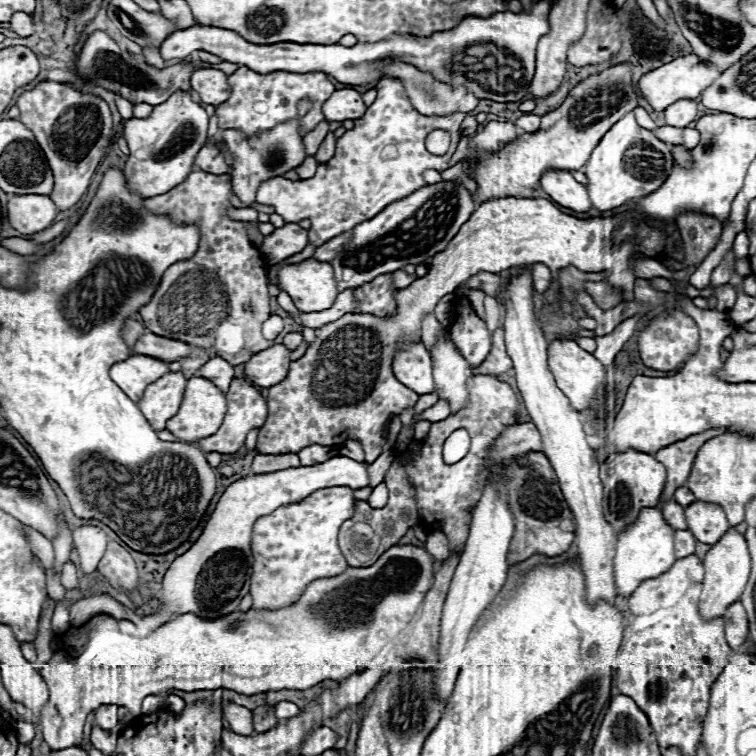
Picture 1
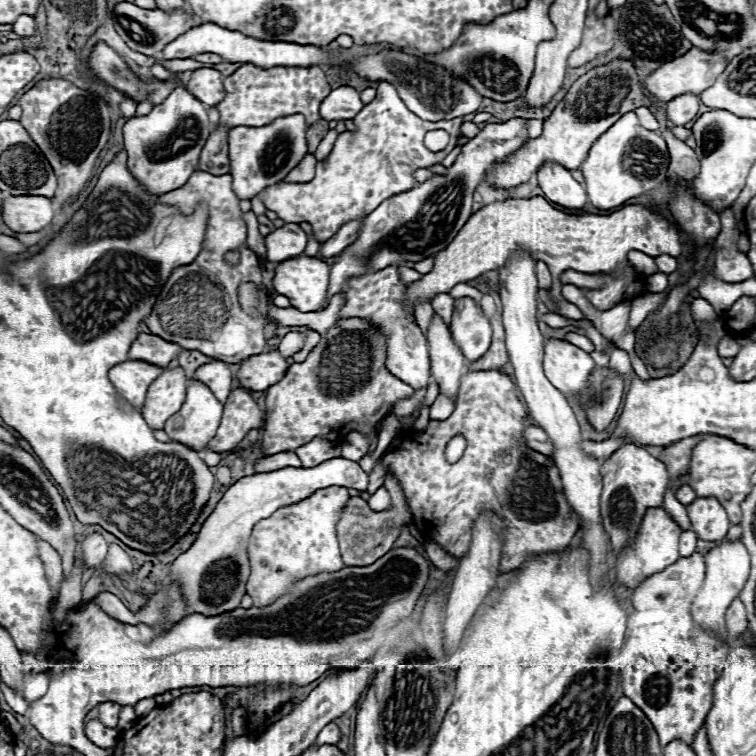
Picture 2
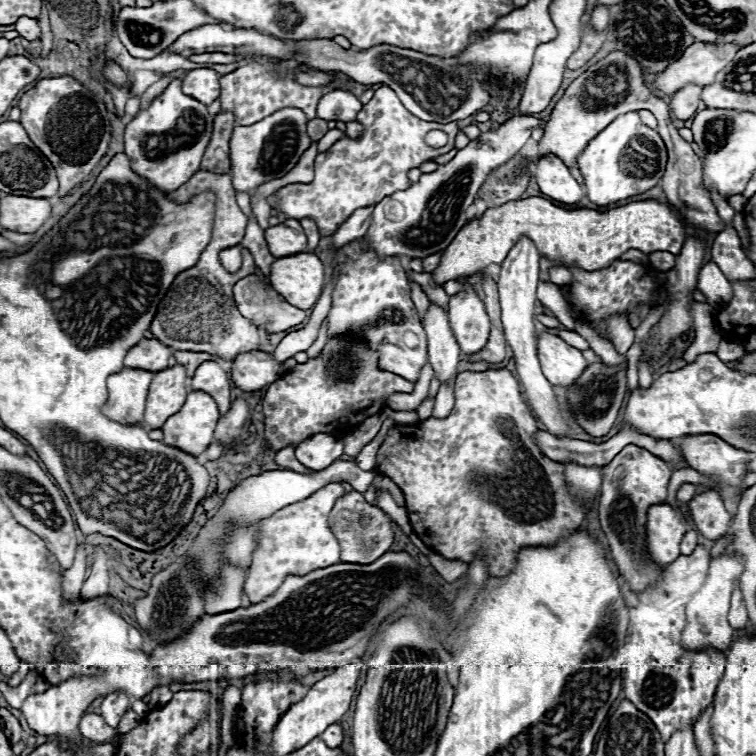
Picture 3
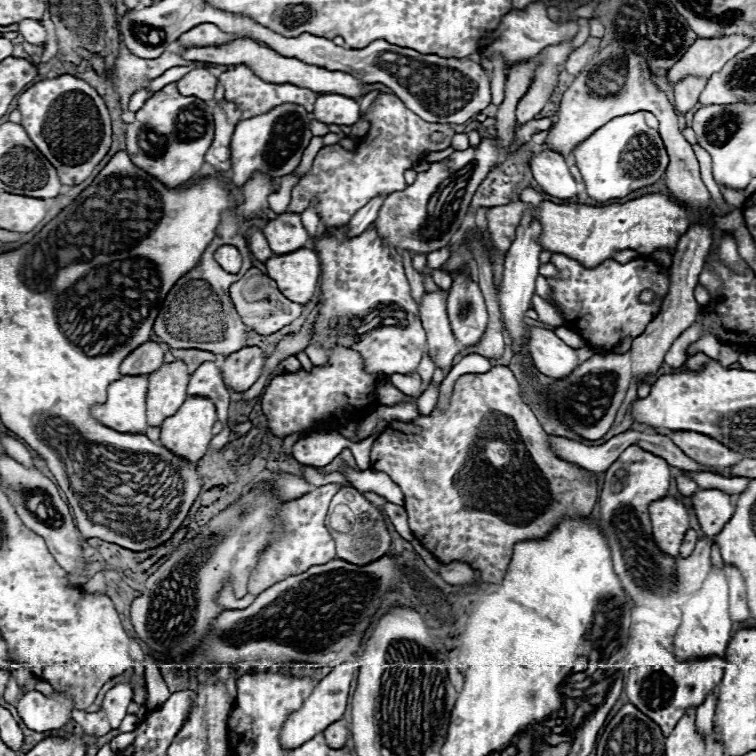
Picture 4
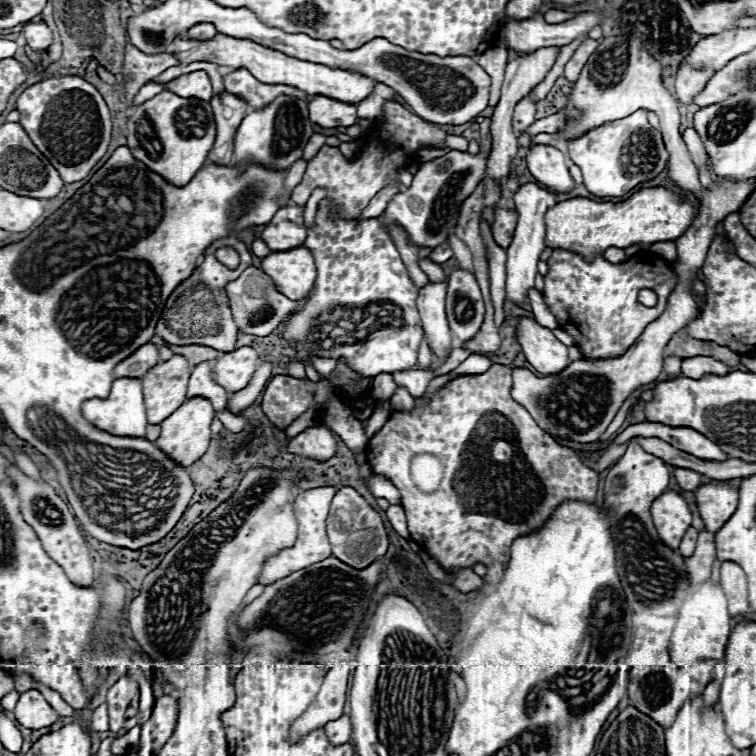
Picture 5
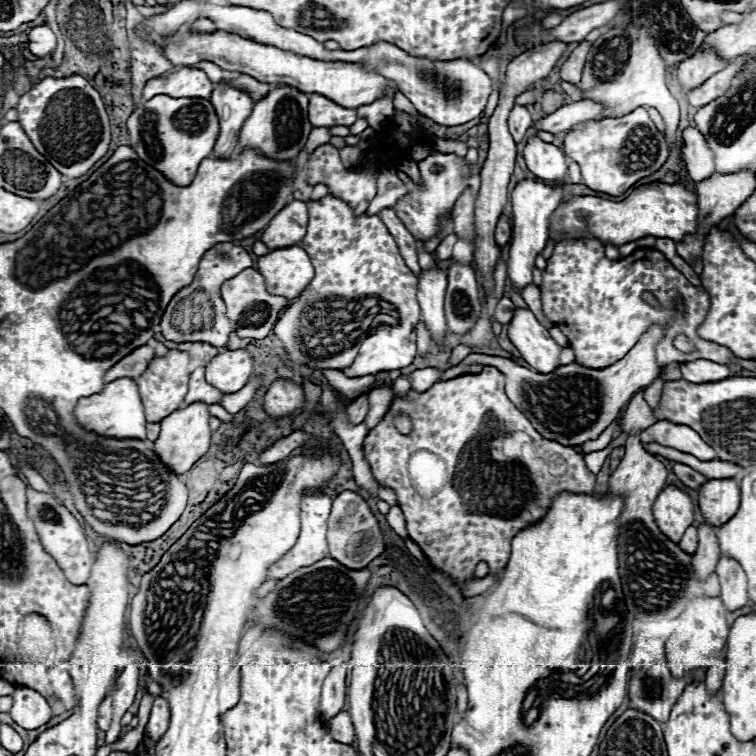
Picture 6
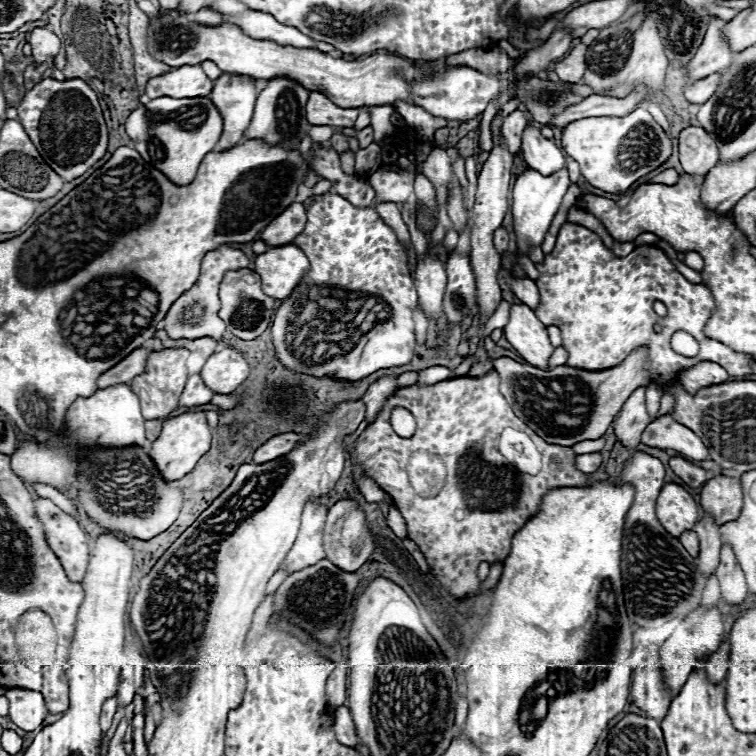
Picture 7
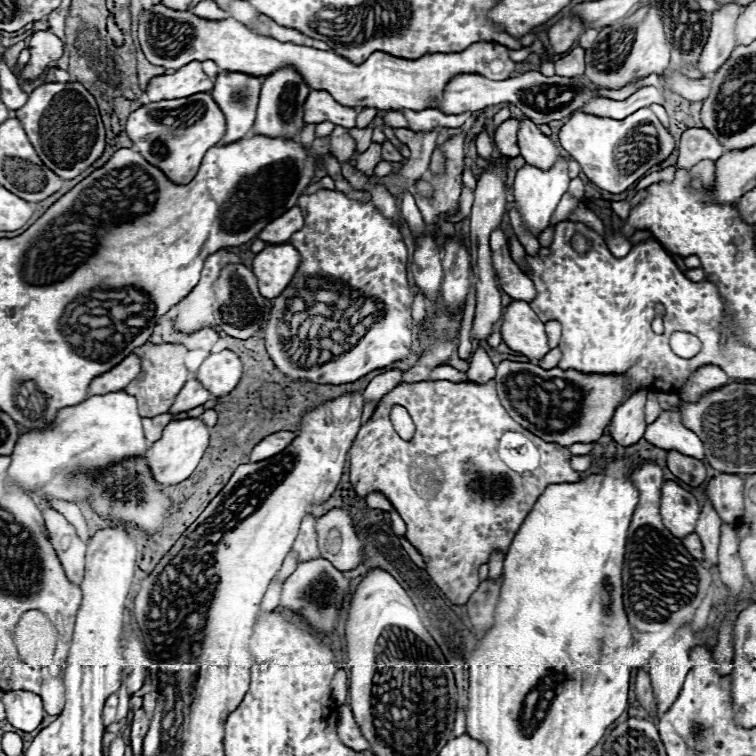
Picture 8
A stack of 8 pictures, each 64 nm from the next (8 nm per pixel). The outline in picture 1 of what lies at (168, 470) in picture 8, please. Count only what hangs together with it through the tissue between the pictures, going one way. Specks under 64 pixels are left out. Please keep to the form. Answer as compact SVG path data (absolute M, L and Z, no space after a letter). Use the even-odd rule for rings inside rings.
M192 376L184 392L184 400L176 416L166 422L166 428L186 442L216 434L226 414L224 392L210 380Z

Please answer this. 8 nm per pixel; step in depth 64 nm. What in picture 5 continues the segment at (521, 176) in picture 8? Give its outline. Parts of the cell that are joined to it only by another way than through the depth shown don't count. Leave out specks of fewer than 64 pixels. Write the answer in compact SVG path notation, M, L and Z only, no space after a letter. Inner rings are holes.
M524 184L514 194L514 204L518 210L518 226L514 232L514 240L508 246L508 260L506 260L506 302L520 306L528 300L528 290L534 288L534 276L538 274L538 258L542 254L546 226L544 226L544 214L550 206L556 204L556 194L548 192L546 188L540 188L536 184Z

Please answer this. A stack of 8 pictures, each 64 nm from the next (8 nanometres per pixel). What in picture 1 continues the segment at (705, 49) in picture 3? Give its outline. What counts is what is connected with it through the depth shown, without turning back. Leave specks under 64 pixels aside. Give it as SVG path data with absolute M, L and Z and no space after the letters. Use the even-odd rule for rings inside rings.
M690 54L690 56L682 56L682 58L676 58L648 74L644 74L640 80L638 80L638 94L644 96L644 100L656 110L656 112L662 112L664 108L668 108L672 102L678 102L678 100L696 100L704 88L708 88L716 78L720 76L720 72L712 66L712 64L704 64L698 56Z

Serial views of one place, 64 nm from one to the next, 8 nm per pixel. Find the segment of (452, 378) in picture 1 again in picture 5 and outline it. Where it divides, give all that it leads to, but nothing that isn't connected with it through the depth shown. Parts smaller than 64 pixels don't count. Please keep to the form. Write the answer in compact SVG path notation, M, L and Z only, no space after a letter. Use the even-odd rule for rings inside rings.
M426 284L418 294L418 310L422 318L422 328L426 334L426 342L436 358L446 360L452 352L452 334L448 328L446 312L444 312L446 284Z

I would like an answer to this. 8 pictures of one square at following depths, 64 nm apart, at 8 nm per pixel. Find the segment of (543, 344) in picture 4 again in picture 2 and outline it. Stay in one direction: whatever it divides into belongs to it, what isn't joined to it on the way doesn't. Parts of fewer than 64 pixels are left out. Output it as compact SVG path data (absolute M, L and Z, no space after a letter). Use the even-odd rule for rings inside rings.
M546 340L544 344L544 372L548 380L568 398L578 400L588 388L590 374L598 364L588 352L564 340Z

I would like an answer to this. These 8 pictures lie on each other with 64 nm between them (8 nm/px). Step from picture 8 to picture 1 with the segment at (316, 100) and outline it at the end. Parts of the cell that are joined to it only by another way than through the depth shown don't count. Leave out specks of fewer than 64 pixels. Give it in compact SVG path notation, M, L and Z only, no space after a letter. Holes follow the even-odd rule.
M354 88L336 90L322 106L322 112L328 122L344 122L344 120L356 120L364 116L364 102L362 94Z

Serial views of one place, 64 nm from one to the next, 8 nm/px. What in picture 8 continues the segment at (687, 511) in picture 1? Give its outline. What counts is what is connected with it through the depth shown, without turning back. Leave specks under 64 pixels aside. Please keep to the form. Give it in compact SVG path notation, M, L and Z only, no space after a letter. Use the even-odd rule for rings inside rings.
M720 474L706 486L706 500L712 502L724 524L734 524L744 514L744 478Z

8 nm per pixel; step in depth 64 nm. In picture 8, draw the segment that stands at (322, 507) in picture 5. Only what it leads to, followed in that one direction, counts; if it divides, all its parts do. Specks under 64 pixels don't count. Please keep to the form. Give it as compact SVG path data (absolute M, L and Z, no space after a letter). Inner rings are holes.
M310 512L304 516L300 534L294 542L294 552L298 554L298 564L308 562L312 558L320 558L318 538L316 538L316 520L318 520L318 516L312 516Z

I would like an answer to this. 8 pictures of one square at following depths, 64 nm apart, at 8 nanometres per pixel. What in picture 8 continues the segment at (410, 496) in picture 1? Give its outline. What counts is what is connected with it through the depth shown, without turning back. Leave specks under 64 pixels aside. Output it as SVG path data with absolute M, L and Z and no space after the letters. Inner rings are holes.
M332 508L318 524L318 548L320 554L334 564L334 568L346 572L354 570L364 560L364 544L356 534L354 520L348 508Z

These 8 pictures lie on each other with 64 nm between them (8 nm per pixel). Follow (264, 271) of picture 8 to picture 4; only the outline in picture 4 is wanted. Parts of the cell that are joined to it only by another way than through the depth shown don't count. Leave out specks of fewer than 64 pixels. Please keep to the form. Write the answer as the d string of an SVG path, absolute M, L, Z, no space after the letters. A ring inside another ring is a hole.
M304 248L292 254L272 256L266 262L266 272L276 280L278 290L296 304L308 304L320 282L320 260L316 252Z

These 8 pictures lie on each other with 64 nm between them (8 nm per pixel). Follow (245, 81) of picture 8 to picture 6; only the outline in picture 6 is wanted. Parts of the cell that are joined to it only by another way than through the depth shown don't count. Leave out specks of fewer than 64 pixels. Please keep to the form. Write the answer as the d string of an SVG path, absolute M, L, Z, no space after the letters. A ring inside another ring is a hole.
M224 82L218 84L218 88L212 92L210 102L220 120L220 134L218 134L216 146L210 156L212 158L230 158L236 150L238 132L240 132L244 120L248 118L248 114L252 112L254 102L246 92L230 88Z

